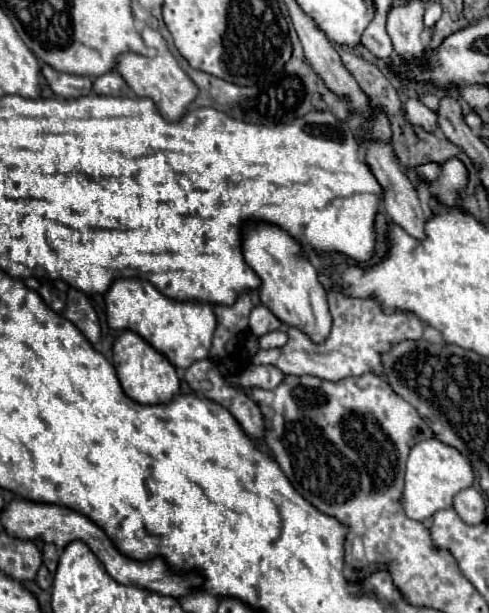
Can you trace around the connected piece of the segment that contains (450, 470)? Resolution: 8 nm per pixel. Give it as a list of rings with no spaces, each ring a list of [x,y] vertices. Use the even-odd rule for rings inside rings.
[[[429,438],[423,442],[417,442],[407,458],[407,470],[405,470],[405,488],[403,488],[403,496],[401,496],[401,504],[405,514],[411,520],[427,520],[431,518],[437,510],[445,510],[451,508],[453,504],[453,496],[463,490],[469,488],[473,484],[473,470],[469,466],[469,462],[451,446],[439,442],[437,438]]]

